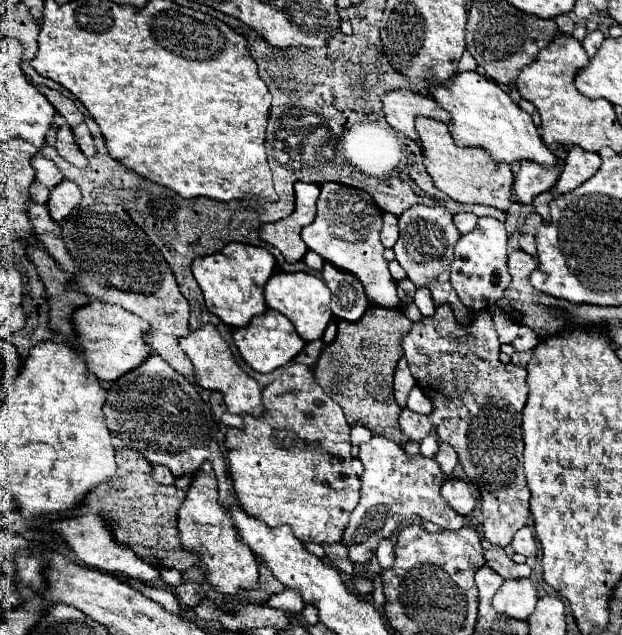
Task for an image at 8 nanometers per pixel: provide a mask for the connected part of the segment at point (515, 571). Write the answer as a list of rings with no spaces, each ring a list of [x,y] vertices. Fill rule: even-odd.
[[[486,539],[481,541],[482,549],[484,549],[484,557],[486,557],[486,565],[492,567],[498,575],[502,575],[504,579],[520,579],[520,577],[530,577],[530,567],[524,565],[516,565],[502,547],[492,545]]]

